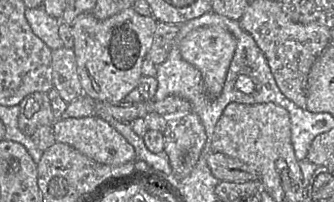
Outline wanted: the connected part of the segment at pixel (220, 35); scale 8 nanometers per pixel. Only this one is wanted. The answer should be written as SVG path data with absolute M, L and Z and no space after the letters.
M217 26L195 29L181 41L181 56L200 72L209 99L221 94L236 46L234 35Z

